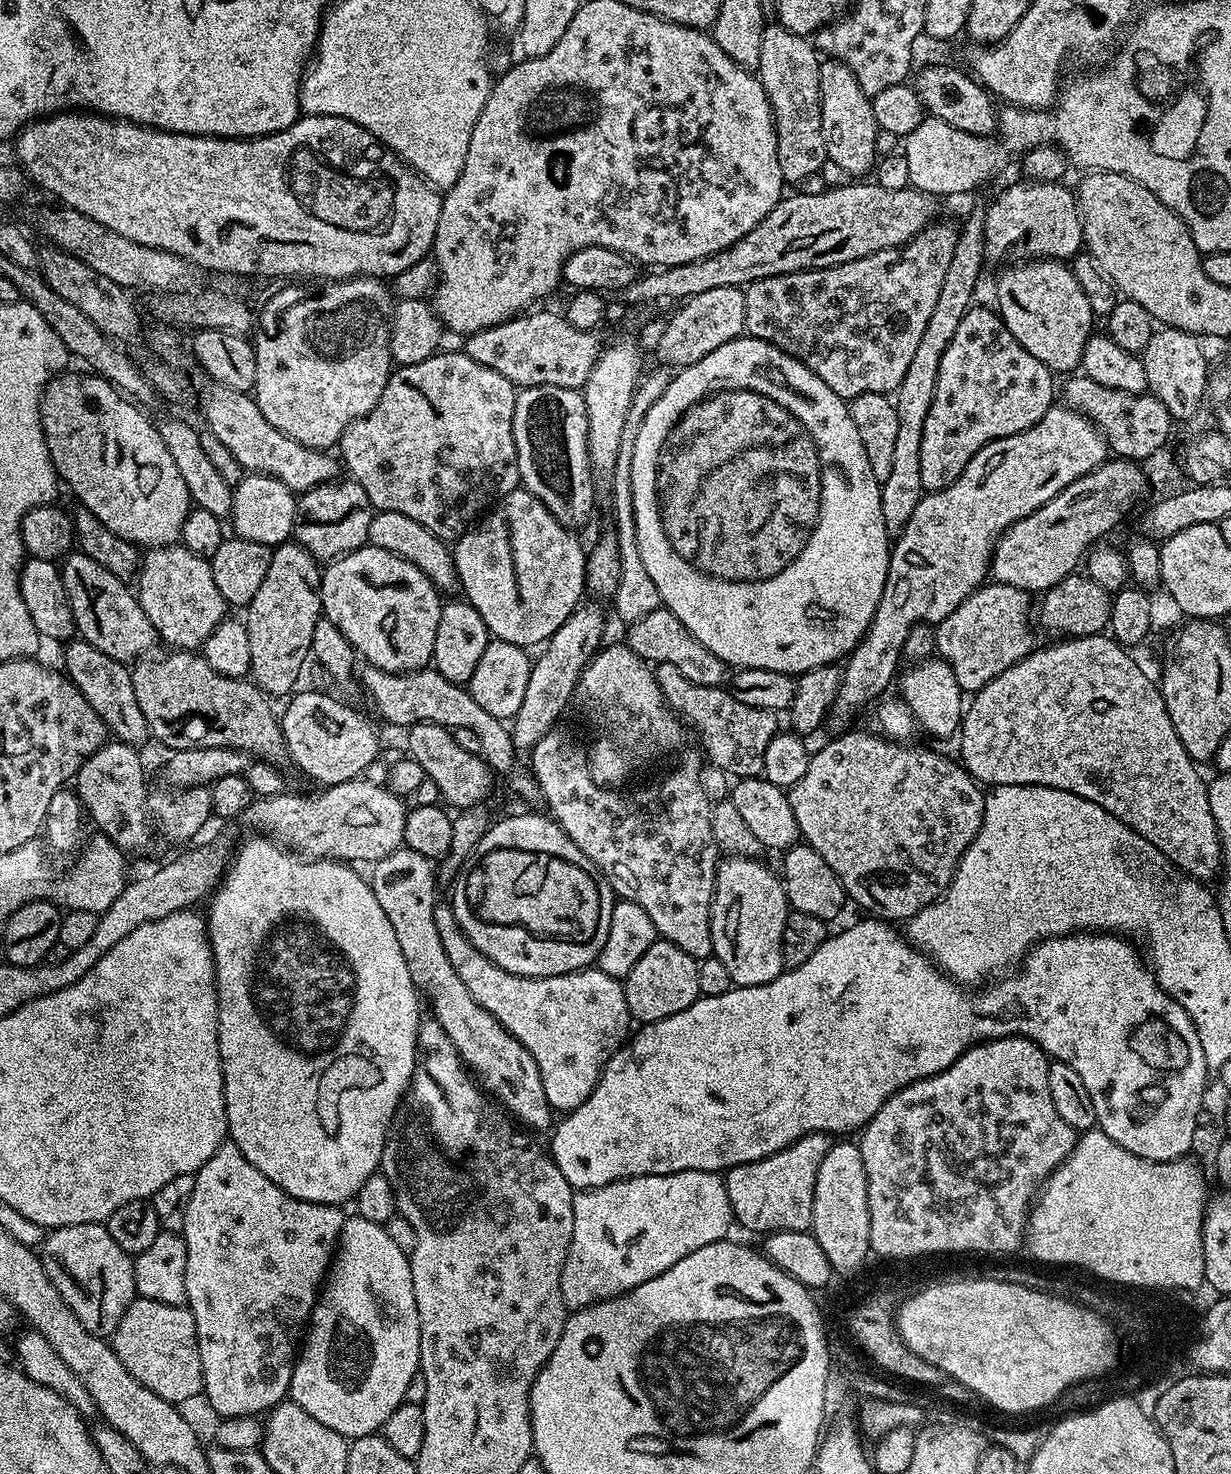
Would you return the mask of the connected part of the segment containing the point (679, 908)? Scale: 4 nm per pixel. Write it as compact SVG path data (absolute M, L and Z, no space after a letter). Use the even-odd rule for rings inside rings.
M563 726L551 728L545 734L530 753L532 759L531 775L536 778L536 786L539 795L544 796L544 800L548 803L547 811L551 813L560 828L574 842L574 846L578 846L578 850L582 850L582 854L586 854L586 858L590 858L590 862L594 862L594 866L598 866L598 870L606 878L606 882L612 887L613 893L619 899L629 900L638 906L642 906L642 910L646 910L646 914L650 914L650 922L654 922L657 933L663 939L674 942L674 946L678 946L682 950L686 950L686 954L690 954L697 962L705 960L708 956L713 955L712 950L712 899L714 898L714 890L716 889L716 870L718 867L718 849L714 842L714 830L710 830L710 818L712 817L713 801L708 800L708 792L704 789L704 784L700 781L700 760L696 756L688 756L684 760L684 764L680 764L661 784L648 784L645 788L636 788L633 792L624 792L628 790L617 790L616 788L604 788L601 784L595 784L592 780L592 765L590 763L590 752L587 747L584 748L567 732Z

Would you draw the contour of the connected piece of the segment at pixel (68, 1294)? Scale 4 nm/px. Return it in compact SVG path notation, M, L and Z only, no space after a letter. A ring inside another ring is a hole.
M107 1223L53 1228L45 1235L38 1255L50 1282L54 1282L58 1294L62 1294L70 1310L74 1310L82 1326L86 1326L92 1336L111 1337L137 1294L133 1257L110 1238Z

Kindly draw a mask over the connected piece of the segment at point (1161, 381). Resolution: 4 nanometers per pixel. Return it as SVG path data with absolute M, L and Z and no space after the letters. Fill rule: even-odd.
M1160 326L1153 331L1150 346L1142 354L1146 366L1148 392L1160 399L1162 406L1172 415L1173 421L1192 420L1206 404L1208 360L1200 349L1201 341L1188 332ZM1205 391L1205 392L1204 392Z

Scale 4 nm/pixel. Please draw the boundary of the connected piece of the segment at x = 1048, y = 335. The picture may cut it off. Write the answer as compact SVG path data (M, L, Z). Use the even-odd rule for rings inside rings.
M1033 258L1008 267L1012 268L1006 269L996 284L995 307L1000 319L1021 346L1030 350L1052 373L1075 373L1084 359L1086 342L1094 332L1090 302L1086 302L1078 278L1074 278L1067 263L1058 260Z

